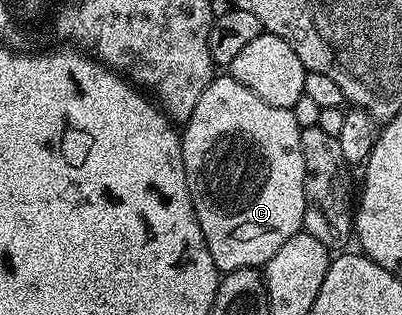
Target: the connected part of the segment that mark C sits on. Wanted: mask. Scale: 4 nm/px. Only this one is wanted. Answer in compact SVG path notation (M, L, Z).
M217 74L212 82L206 85L202 97L198 97L198 105L194 105L194 113L188 118L188 122L183 124L180 148L182 149L182 161L184 162L184 172L188 182L192 208L196 214L198 225L202 229L202 237L210 249L210 257L214 257L214 265L217 271L227 273L243 267L263 268L264 264L270 261L270 257L274 257L274 253L278 253L278 249L282 249L284 242L303 228L306 165L302 161L300 126L289 108L266 105L266 101L262 101L262 97L250 93L250 89L246 89L246 85L242 85L238 80L232 78L231 74Z

